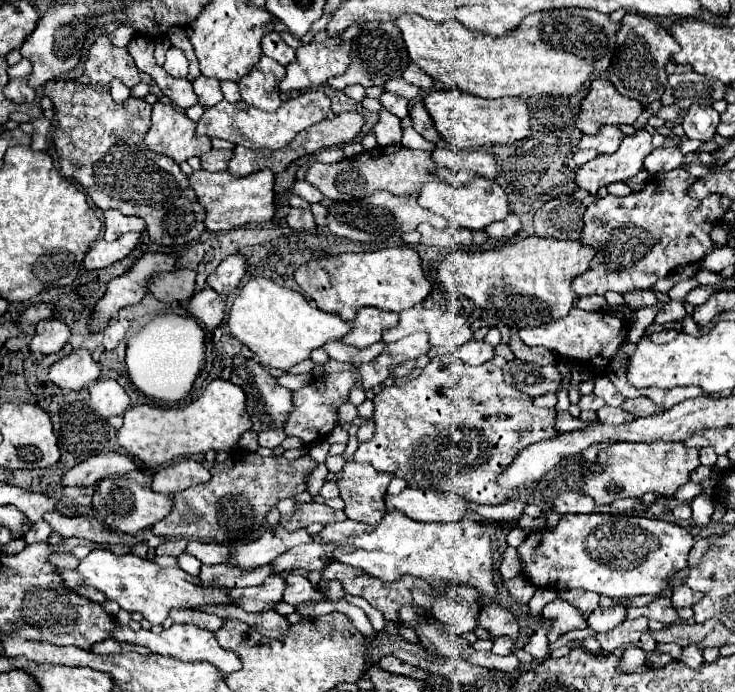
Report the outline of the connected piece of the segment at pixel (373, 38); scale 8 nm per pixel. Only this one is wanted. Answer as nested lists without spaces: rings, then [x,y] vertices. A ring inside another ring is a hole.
[[[367,22],[361,26],[361,32],[351,42],[351,66],[343,76],[327,80],[335,90],[343,90],[353,84],[361,86],[383,86],[393,78],[401,78],[403,70],[409,66],[409,54],[401,40],[401,32],[393,22]]]

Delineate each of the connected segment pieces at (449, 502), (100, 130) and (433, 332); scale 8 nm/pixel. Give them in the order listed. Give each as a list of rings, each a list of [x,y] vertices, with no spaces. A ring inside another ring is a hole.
[[[405,488],[401,494],[387,494],[385,508],[401,510],[417,522],[455,522],[465,514],[465,500],[453,492]]]
[[[49,80],[45,84],[45,94],[53,100],[55,116],[59,120],[57,130],[53,132],[53,144],[59,156],[59,166],[65,178],[73,178],[93,204],[101,210],[119,210],[125,216],[139,216],[147,224],[147,234],[153,242],[163,246],[183,246],[187,242],[199,240],[205,226],[205,210],[197,202],[195,192],[189,186],[187,176],[181,172],[179,164],[175,164],[167,156],[159,156],[151,152],[143,138],[151,126],[151,104],[139,98],[129,98],[125,104],[117,104],[111,98],[107,88],[95,90],[85,84],[77,84],[71,80]]]
[[[415,306],[399,314],[399,324],[383,332],[383,342],[397,342],[413,332],[427,332],[431,346],[457,348],[473,338],[469,320],[457,312]]]

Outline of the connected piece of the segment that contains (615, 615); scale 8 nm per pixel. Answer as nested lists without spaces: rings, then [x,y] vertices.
[[[613,606],[613,608],[597,608],[589,614],[587,618],[587,626],[591,630],[595,630],[595,634],[603,634],[613,630],[615,626],[619,626],[625,620],[627,610],[623,606]]]

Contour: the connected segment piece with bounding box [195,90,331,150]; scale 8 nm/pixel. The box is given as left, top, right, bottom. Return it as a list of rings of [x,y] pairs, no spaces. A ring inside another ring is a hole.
[[[313,90],[313,92],[301,92],[299,96],[283,102],[279,106],[279,110],[275,112],[263,112],[263,110],[257,110],[253,106],[247,106],[245,102],[227,102],[227,100],[221,100],[219,104],[211,106],[211,108],[205,108],[201,120],[197,122],[197,128],[195,128],[195,134],[197,136],[209,136],[209,138],[223,138],[223,140],[229,140],[233,144],[241,144],[245,148],[267,148],[267,150],[277,150],[277,148],[283,148],[287,146],[297,132],[321,122],[327,118],[331,110],[331,100],[319,92],[319,90]]]

